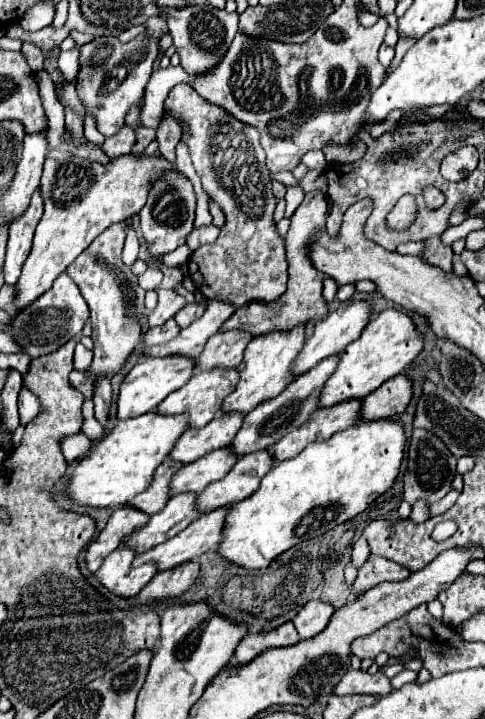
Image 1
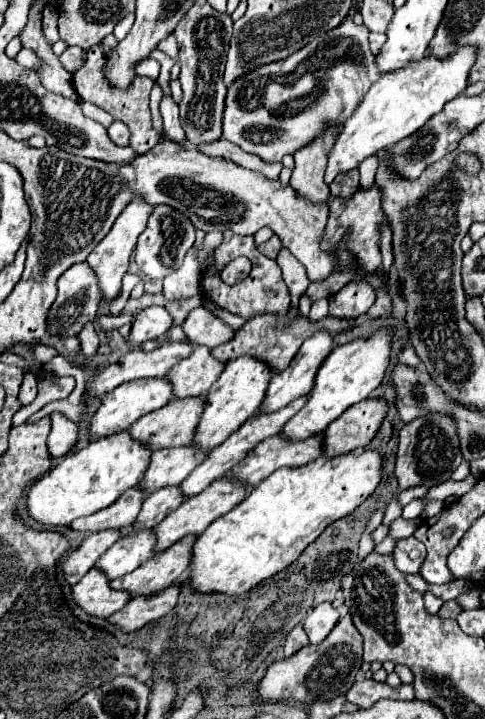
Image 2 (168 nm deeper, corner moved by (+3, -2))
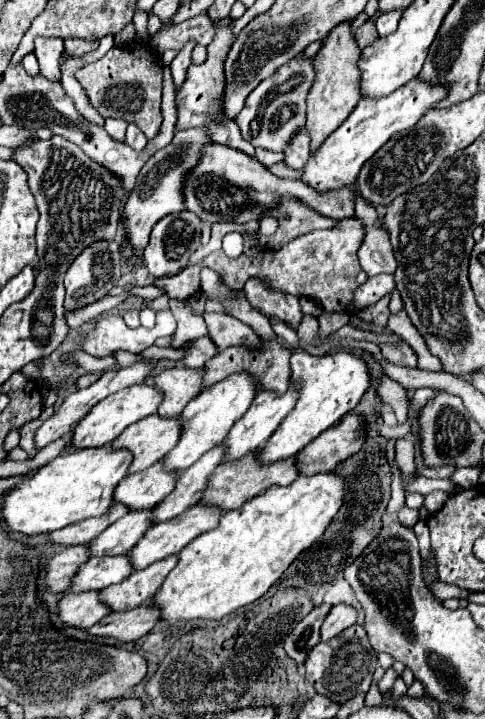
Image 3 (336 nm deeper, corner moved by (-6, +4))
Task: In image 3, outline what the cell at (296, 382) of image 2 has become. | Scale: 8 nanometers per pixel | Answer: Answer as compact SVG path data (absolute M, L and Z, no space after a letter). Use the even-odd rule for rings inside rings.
M290 386L288 392L284 392L282 396L278 396L276 392L258 392L258 396L252 402L252 406L248 408L248 412L232 426L230 434L226 436L224 444L228 446L228 454L224 460L236 460L236 458L244 456L246 452L260 448L260 444L264 444L264 440L268 440L268 436L272 436L272 432L280 426L284 416L294 408L296 400L298 400L298 388L294 388L294 386Z

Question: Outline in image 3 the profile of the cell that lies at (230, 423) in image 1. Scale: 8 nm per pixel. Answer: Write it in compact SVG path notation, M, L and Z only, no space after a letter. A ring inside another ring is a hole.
M158 460L142 472L124 476L124 480L120 480L120 484L116 486L114 500L126 504L132 510L152 508L172 492L176 480L178 472L166 470L164 460Z

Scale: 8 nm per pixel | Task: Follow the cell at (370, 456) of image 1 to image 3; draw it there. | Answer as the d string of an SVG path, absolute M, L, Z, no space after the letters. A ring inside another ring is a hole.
M326 472L326 474L314 474L304 476L300 474L292 484L280 486L274 484L260 496L254 496L242 508L224 512L220 524L194 538L182 552L180 560L174 566L174 570L164 580L164 586L154 596L154 606L162 610L162 618L170 624L178 620L194 620L194 618L208 618L208 620L220 620L222 616L258 600L268 592L268 588L286 572L286 568L312 544L320 540L324 530L330 526L338 510L344 502L344 488L346 478L338 472Z

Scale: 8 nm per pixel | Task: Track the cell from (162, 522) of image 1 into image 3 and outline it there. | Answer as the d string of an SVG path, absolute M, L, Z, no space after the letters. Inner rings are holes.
M92 556L86 564L80 566L80 572L72 580L72 588L66 592L84 592L84 590L102 590L116 582L122 582L130 572L134 572L130 556Z

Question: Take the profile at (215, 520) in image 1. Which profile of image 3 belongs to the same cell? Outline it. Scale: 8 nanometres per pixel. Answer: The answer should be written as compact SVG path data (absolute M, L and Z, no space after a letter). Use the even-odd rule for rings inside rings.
M178 554L158 560L144 570L134 570L126 580L104 588L100 596L114 612L130 610L140 604L146 604L164 584L168 572L176 566L176 562L178 562Z

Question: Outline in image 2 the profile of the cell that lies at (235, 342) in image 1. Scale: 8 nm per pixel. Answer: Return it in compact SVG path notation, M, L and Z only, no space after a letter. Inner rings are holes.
M195 346L195 350L183 362L175 364L165 378L171 382L175 398L195 398L207 394L223 368L225 364L217 362L209 348Z

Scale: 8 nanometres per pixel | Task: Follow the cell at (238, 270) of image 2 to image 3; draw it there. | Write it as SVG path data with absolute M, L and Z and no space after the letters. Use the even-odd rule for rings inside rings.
M350 216L350 218L338 220L334 228L314 230L310 234L304 234L284 244L280 250L264 250L258 258L248 258L242 254L240 258L232 260L222 250L212 252L200 264L190 266L172 278L160 278L156 280L156 284L164 286L168 296L188 298L200 286L200 268L208 266L218 274L222 274L226 284L234 290L240 290L248 278L262 278L278 290L290 292L294 296L312 298L326 312L344 312L352 300L352 292L360 284L364 284L368 278L368 274L360 270L360 264L356 258L356 250L360 248L364 234L366 234L366 228L362 220L356 216Z

